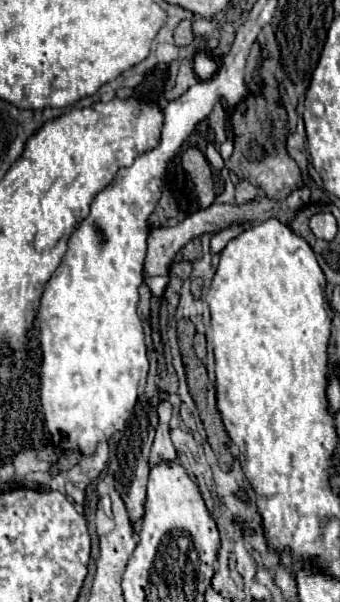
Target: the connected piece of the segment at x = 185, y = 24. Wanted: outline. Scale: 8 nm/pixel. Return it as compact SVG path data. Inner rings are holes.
M185 19L181 21L175 31L173 31L173 37L175 37L175 45L177 47L183 47L183 45L189 45L193 41L193 31L191 31L191 21Z

